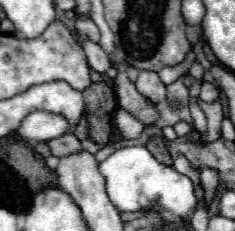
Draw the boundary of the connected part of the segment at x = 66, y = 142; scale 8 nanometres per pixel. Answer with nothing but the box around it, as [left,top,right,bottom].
[47,135,81,157]

